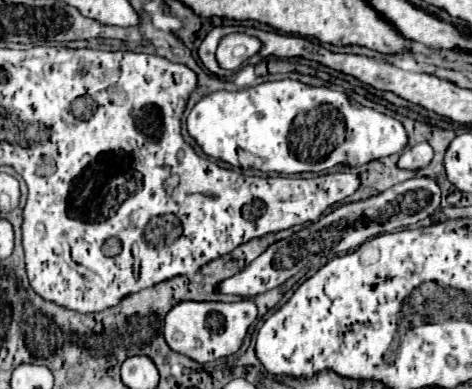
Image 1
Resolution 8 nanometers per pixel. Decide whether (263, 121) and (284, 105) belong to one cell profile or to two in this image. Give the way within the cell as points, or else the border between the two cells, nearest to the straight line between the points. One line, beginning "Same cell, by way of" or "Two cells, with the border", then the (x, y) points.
Same cell, by way of (285, 106)

